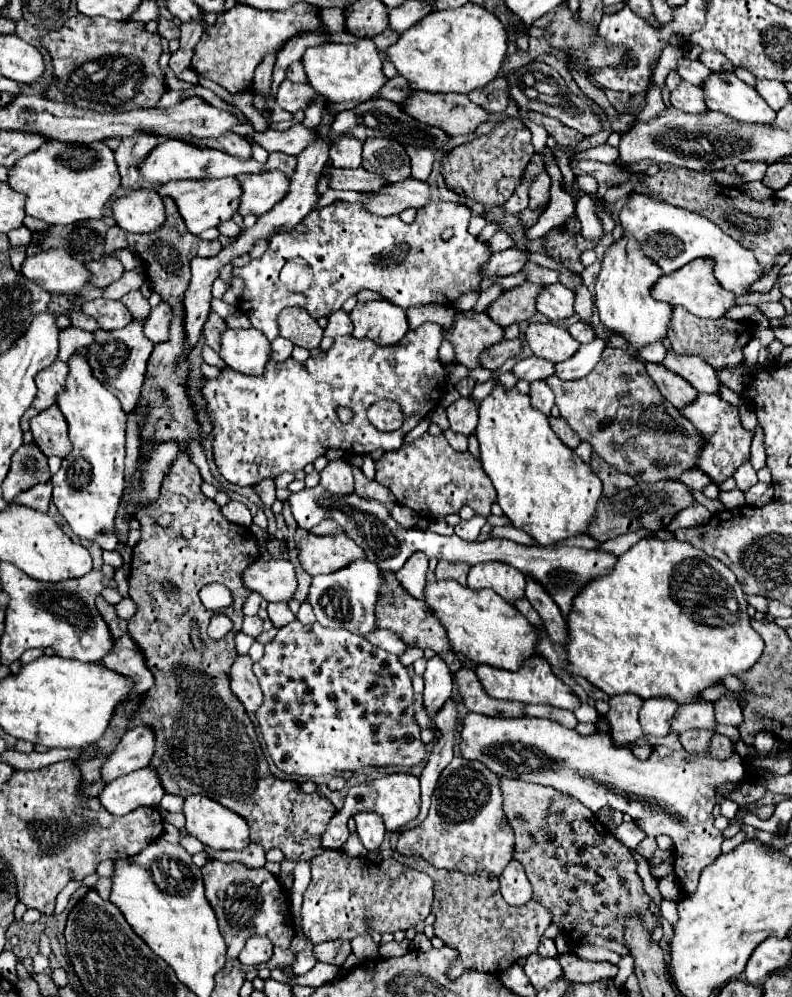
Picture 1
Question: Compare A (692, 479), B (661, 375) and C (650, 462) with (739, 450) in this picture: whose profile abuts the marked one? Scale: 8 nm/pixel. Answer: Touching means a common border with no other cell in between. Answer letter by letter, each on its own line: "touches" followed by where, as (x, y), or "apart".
A: touches (706, 473)
B: touches (689, 402)
C: touches (698, 430)

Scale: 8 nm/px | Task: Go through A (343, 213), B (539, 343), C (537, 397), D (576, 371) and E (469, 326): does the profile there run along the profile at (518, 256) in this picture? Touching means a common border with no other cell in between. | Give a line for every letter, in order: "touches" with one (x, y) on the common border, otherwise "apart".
A: touches (485, 264)
B: apart
C: apart
D: apart
E: apart

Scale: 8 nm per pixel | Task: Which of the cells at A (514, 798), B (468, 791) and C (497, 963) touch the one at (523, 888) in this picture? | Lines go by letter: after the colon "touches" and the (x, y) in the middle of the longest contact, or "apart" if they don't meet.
A: touches (526, 875)
B: touches (504, 867)
C: touches (505, 900)

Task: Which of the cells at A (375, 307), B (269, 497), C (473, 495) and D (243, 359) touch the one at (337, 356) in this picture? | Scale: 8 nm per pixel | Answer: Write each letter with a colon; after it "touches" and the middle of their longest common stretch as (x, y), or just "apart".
A: touches (379, 342)
B: touches (263, 480)
C: touches (395, 450)
D: touches (249, 374)

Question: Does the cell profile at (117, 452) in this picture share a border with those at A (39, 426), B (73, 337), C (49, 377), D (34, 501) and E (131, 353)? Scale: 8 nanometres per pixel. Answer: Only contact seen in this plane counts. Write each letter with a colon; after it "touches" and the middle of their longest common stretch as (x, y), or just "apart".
A: touches (67, 430)
B: touches (74, 352)
C: touches (65, 382)
D: touches (51, 490)
E: touches (103, 384)

